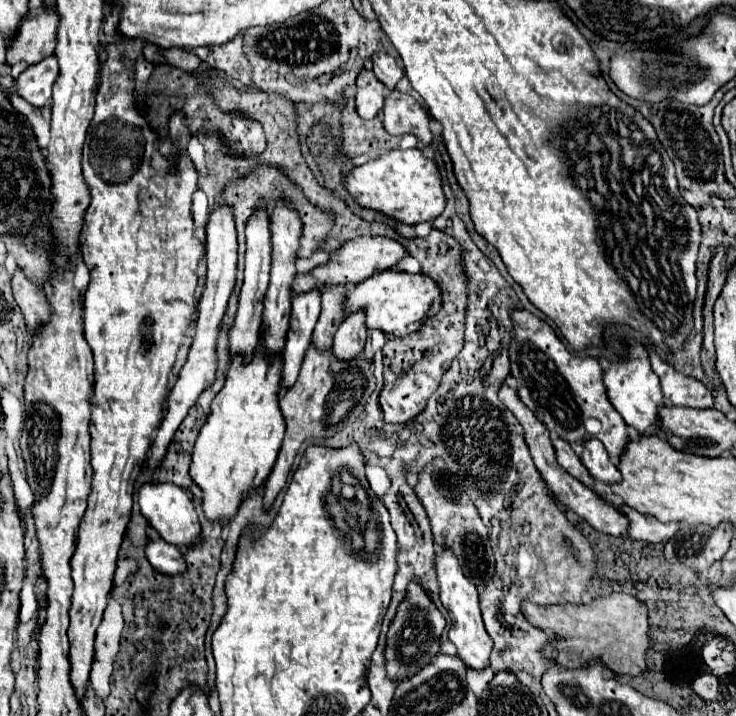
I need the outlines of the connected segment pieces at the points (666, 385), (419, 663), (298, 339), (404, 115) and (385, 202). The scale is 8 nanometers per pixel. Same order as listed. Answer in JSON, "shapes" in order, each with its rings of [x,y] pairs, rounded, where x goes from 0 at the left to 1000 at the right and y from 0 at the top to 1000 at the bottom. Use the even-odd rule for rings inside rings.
{"shapes":[[[[883,490],[883,504],[889,521],[897,527],[899,549],[910,563],[921,568],[938,568],[938,571],[967,571],[970,554],[967,549],[946,529],[929,527],[916,518],[916,513],[899,501],[891,490]]],[[[557,811],[552,825],[554,828],[541,845],[538,862],[530,870],[530,878],[524,884],[524,906],[522,906],[527,946],[538,954],[554,948],[557,943],[565,943],[576,929],[587,923],[587,918],[598,912],[598,890],[606,876],[606,865],[587,842],[582,823],[571,811]]],[[[435,401],[397,415],[397,446],[386,485],[386,543],[391,543],[410,513],[413,493],[424,476],[424,459],[435,443]]],[[[533,127],[533,133],[524,135],[522,177],[530,189],[563,186],[568,194],[576,197],[576,203],[582,203],[587,197],[582,172],[582,158],[560,133],[543,133],[541,127]]],[[[571,208],[530,211],[511,225],[500,225],[489,233],[481,233],[473,242],[470,264],[492,289],[519,295],[527,303],[557,314],[571,309],[587,309],[606,289],[598,233],[590,222],[582,222]]]]}

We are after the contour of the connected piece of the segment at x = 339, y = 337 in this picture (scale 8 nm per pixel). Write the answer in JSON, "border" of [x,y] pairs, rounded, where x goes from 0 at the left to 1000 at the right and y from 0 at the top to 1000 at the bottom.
{"border":[[[484,434],[470,440],[470,446],[462,451],[457,468],[454,468],[454,493],[462,501],[473,501],[486,496],[495,487],[497,479],[497,446],[495,434]]]}

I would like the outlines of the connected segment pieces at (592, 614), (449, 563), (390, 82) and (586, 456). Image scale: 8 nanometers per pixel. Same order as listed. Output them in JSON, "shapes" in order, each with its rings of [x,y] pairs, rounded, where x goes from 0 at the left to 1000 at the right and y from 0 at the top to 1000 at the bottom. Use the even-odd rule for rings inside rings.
{"shapes":[[[[832,828],[826,834],[815,834],[802,845],[750,845],[734,848],[726,842],[712,842],[709,853],[715,865],[734,876],[750,878],[758,890],[755,923],[766,932],[791,932],[793,923],[818,920],[826,934],[840,943],[867,946],[878,937],[878,912],[883,906],[883,870],[880,870],[880,848],[875,839],[851,828]]],[[[601,770],[592,778],[592,797],[595,797],[595,811],[598,811],[598,837],[601,845],[609,851],[611,856],[611,867],[614,876],[609,881],[609,892],[620,901],[622,906],[622,918],[639,932],[639,934],[660,934],[663,923],[666,923],[666,912],[668,912],[668,890],[663,887],[658,867],[655,867],[655,853],[652,853],[652,834],[647,825],[647,817],[641,817],[628,795],[625,786],[620,781],[617,772]]],[[[508,74],[505,77],[505,91],[508,91],[508,105],[524,119],[524,124],[535,124],[538,116],[546,110],[549,99],[541,94],[538,82],[530,80],[527,74]]],[[[802,613],[793,619],[791,647],[807,669],[813,669],[823,677],[834,677],[834,675],[845,672],[842,655],[829,644],[821,622],[815,622],[815,616],[810,616],[810,613]]]]}

